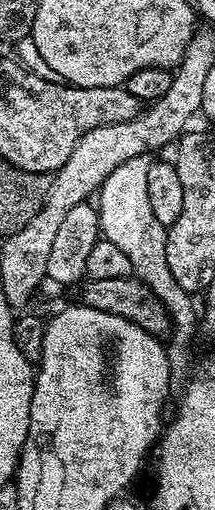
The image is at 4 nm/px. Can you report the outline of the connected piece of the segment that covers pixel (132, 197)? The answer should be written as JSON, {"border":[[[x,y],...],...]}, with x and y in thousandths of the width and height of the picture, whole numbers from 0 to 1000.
{"border":[[[647,306],[609,310],[600,318],[572,318],[572,325],[535,325],[535,333],[516,333],[516,341],[498,341],[498,349],[470,359],[465,371],[447,378],[442,406],[451,425],[470,429],[474,465],[535,475],[535,482],[553,482],[553,490],[572,490],[572,498],[591,498],[591,508],[619,524],[619,539],[642,549],[660,549],[726,576],[795,624],[805,649],[777,661],[786,767],[809,778],[837,780],[860,769],[860,755],[874,753],[888,735],[879,673],[893,671],[898,657],[912,661],[926,651],[926,604],[921,598],[916,604],[898,598],[902,582],[888,575],[851,569],[851,561],[833,561],[833,553],[814,553],[814,537],[795,537],[795,527],[777,524],[777,467],[767,465],[777,447],[721,427],[721,420],[702,420],[702,392],[684,388],[684,341],[698,320],[693,306]]]}

